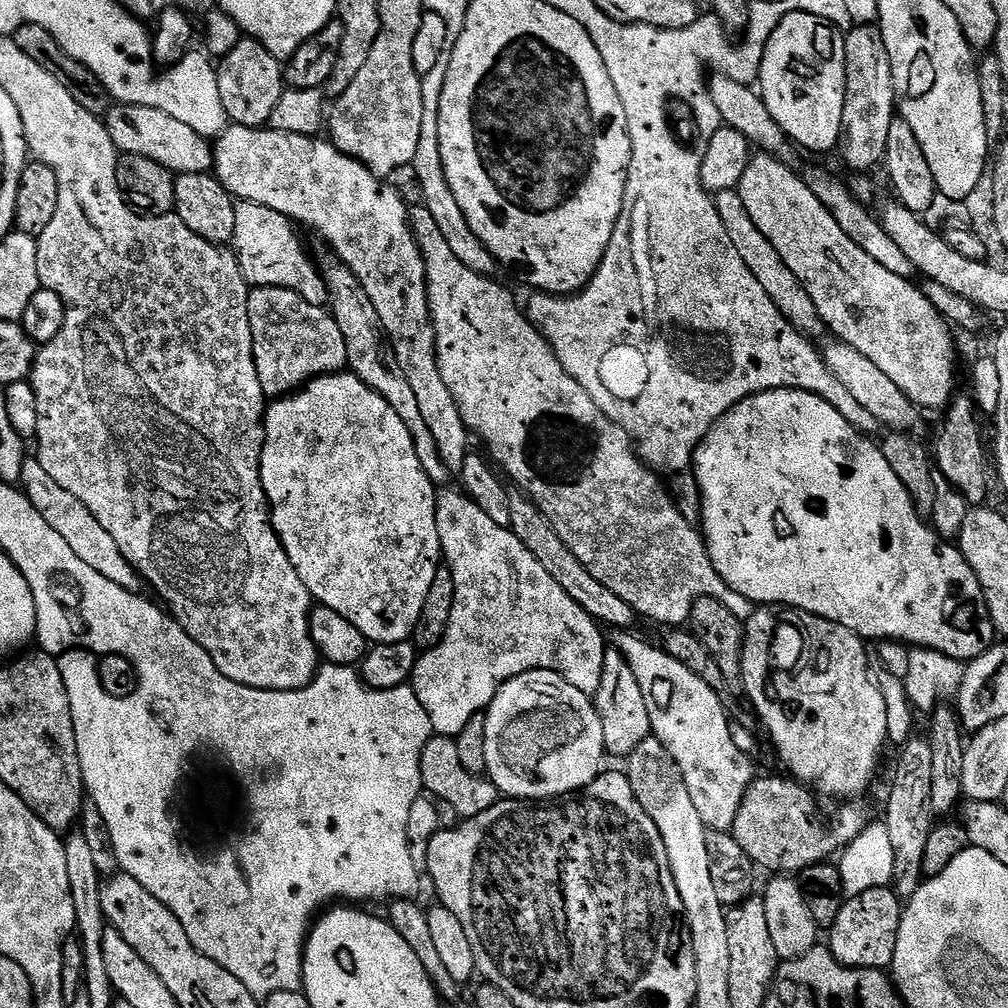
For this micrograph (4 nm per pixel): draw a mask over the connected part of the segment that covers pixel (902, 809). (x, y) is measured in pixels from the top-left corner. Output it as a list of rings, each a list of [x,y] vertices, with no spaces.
[[[914,736],[901,747],[899,752],[901,754],[888,796],[884,823],[889,831],[890,844],[894,849],[894,890],[899,897],[907,898],[912,896],[922,883],[924,851],[934,829],[931,793],[933,748],[927,739],[922,740]]]

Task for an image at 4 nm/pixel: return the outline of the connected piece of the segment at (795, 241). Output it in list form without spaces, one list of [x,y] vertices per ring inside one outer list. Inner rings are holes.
[[[753,155],[746,166],[746,174],[742,174],[738,189],[742,206],[746,206],[746,214],[754,218],[754,226],[766,234],[774,250],[778,250],[782,262],[790,266],[794,278],[798,278],[806,294],[810,294],[825,329],[829,333],[832,331],[831,335],[835,339],[854,346],[858,354],[870,358],[870,362],[874,362],[874,366],[878,366],[878,370],[882,370],[882,374],[886,374],[886,378],[890,378],[890,382],[894,382],[902,394],[910,397],[917,408],[947,409],[957,391],[953,329],[911,279],[890,273],[850,238],[846,238],[841,227],[834,222],[830,210],[811,192],[803,175],[799,171],[791,172],[787,167],[789,165],[785,161],[770,155]]]

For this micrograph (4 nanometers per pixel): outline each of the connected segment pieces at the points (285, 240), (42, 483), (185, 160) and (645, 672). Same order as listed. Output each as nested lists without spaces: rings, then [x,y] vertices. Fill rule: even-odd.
[[[240,202],[236,207],[234,255],[249,285],[258,288],[291,288],[304,290],[312,280],[314,264],[298,244],[293,221],[261,204]]]
[[[25,459],[21,463],[19,483],[30,498],[34,510],[38,510],[42,518],[46,518],[46,523],[66,541],[66,546],[70,546],[74,554],[78,554],[78,558],[82,558],[82,562],[86,562],[86,566],[98,570],[102,578],[110,578],[110,582],[114,582],[114,586],[122,586],[122,590],[135,593],[141,591],[140,573],[134,566],[130,566],[130,562],[126,562],[122,550],[118,550],[118,542],[110,538],[110,533],[101,526],[98,518],[94,518],[94,514],[90,514],[90,510],[86,510],[86,506],[82,506],[82,502],[74,498],[74,494],[70,494],[70,490],[62,490],[62,486],[58,486],[58,482],[54,482],[54,478],[46,474],[40,459]]]
[[[117,103],[108,111],[106,123],[117,153],[145,156],[173,174],[198,175],[213,171],[213,145],[205,136],[198,134],[198,130],[186,126],[186,122],[178,122],[178,118],[170,118],[170,114],[162,110],[141,104]]]
[[[628,640],[622,645],[622,651],[634,670],[634,678],[638,678],[638,686],[642,686],[642,698],[646,698],[646,710],[650,710],[652,735],[666,746],[678,770],[682,770],[686,790],[690,790],[698,814],[709,829],[731,832],[738,806],[754,773],[747,754],[732,737],[732,728],[720,701],[721,693],[676,661],[663,647]]]

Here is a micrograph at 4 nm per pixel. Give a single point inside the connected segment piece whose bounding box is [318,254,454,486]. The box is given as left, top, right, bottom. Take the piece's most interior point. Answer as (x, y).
(370, 358)

